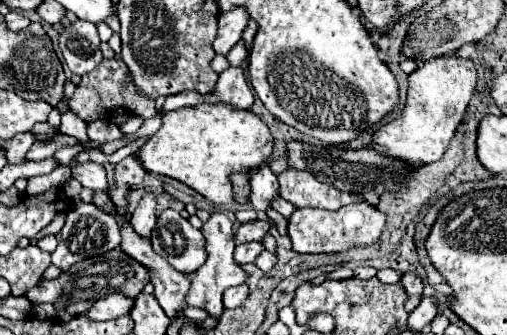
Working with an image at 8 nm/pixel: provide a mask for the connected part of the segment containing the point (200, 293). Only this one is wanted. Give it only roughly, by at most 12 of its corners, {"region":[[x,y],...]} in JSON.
{"region":[[233,222],[201,228],[207,262],[191,274],[187,306],[221,318],[223,290],[245,282],[233,262]]}

